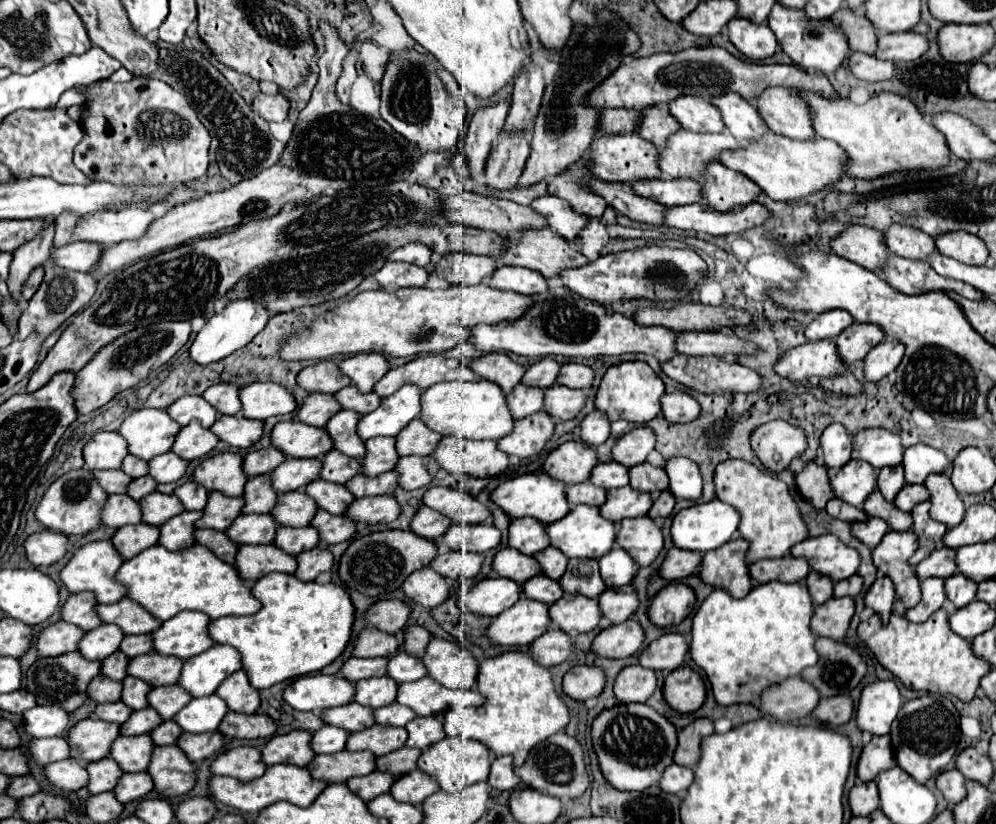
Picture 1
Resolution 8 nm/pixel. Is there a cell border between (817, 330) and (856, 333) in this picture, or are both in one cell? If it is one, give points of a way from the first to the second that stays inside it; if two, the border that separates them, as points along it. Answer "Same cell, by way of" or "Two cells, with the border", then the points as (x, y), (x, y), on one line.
Two cells, with the border (835, 339), (837, 339), (837, 336), (839, 336), (841, 332), (844, 332), (849, 326), (851, 326), (851, 324), (853, 324), (854, 321)

